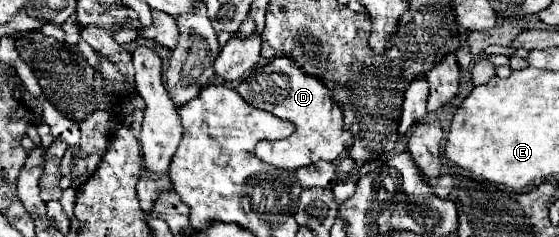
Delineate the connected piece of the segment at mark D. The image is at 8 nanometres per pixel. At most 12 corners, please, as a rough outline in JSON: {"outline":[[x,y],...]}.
{"outline":[[275,58],[243,78],[251,106],[297,126],[265,164],[335,162],[353,144],[331,88]]}

